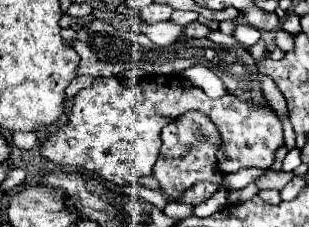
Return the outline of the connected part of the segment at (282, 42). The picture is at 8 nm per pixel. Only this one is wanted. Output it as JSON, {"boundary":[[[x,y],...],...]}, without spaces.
{"boundary":[[[279,29],[277,35],[275,35],[275,43],[277,43],[277,47],[281,51],[291,51],[291,47],[293,47],[293,35],[283,31],[283,29]]]}

